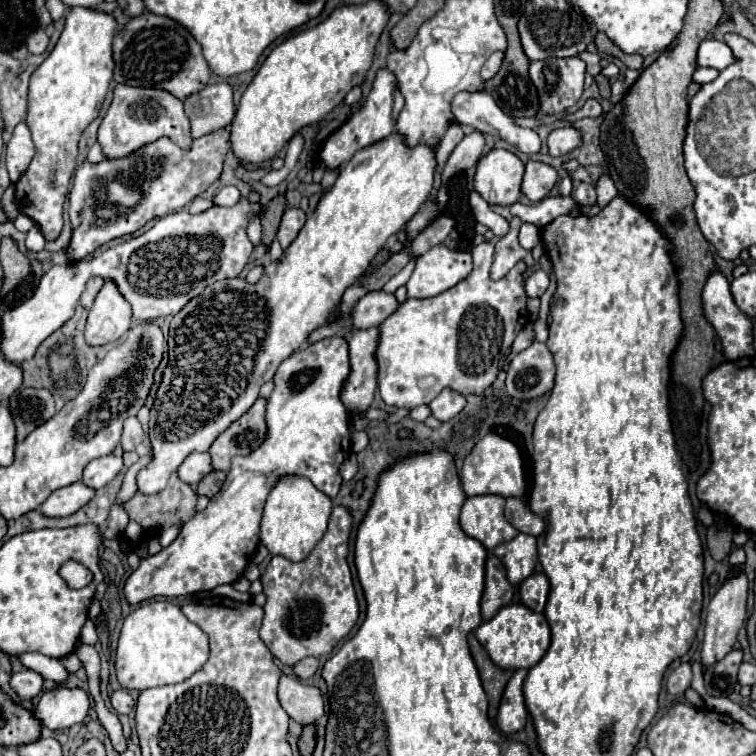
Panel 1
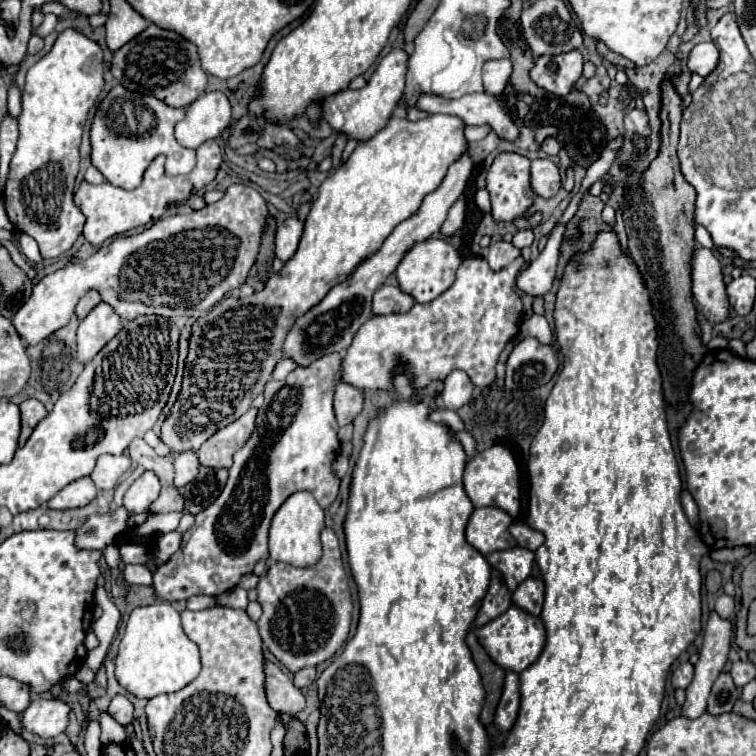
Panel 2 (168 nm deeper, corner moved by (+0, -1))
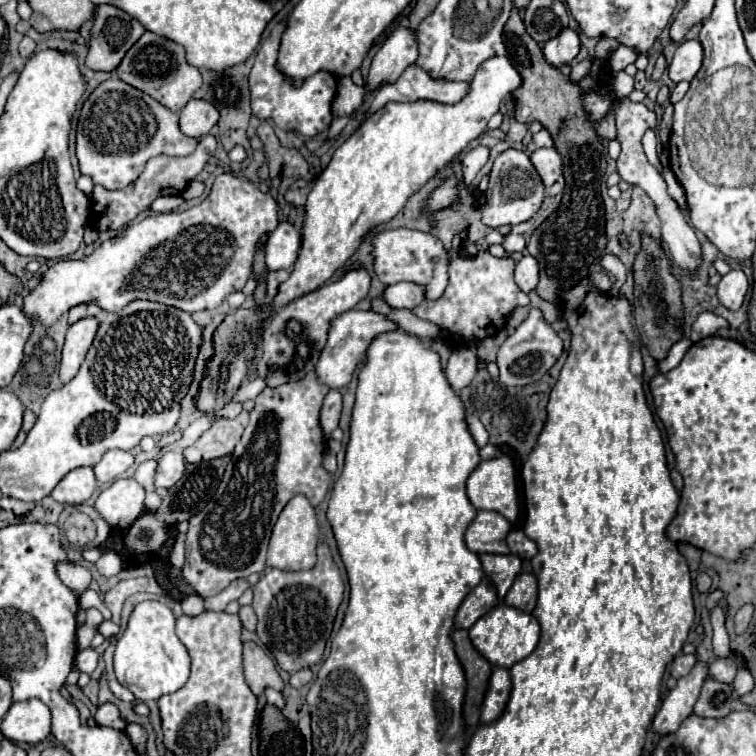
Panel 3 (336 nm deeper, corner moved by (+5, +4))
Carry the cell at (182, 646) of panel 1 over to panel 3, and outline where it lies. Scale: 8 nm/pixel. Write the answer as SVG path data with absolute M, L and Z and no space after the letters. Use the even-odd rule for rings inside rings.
M143 601L135 605L127 629L119 637L113 655L117 681L127 687L137 701L155 701L161 695L175 693L189 679L191 657L175 633L175 615L161 601Z

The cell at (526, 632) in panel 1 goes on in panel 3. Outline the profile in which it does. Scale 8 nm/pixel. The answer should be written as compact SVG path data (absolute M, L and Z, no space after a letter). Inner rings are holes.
M497 605L495 609L491 609L487 615L483 615L471 629L469 629L469 637L473 641L473 645L477 647L477 651L491 663L497 667L513 667L517 661L525 659L527 655L531 655L531 651L537 647L539 643L539 623L533 615L523 613L515 607L509 605Z

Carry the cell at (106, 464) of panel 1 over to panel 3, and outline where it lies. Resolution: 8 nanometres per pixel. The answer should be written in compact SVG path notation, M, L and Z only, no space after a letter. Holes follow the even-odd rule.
M107 451L103 455L103 459L93 467L95 477L99 483L107 483L113 481L115 477L119 477L123 471L127 471L133 465L133 455L129 451Z

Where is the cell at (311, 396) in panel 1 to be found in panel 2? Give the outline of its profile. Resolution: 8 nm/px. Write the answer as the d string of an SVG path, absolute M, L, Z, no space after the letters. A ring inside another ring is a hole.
M340 354L322 356L312 364L312 368L296 368L288 374L286 380L270 380L264 388L264 404L258 410L256 430L250 440L234 454L234 464L230 468L228 484L222 494L210 504L204 512L196 516L192 530L188 532L182 548L156 570L154 574L154 590L164 600L188 600L194 594L220 596L232 590L244 574L254 570L258 560L268 560L268 528L276 514L276 510L284 504L288 496L300 490L308 490L314 494L322 508L328 508L338 494L340 480L332 472L332 462L340 450L338 442L338 424L332 408L336 378L340 372ZM266 426L286 426L280 434L266 430Z

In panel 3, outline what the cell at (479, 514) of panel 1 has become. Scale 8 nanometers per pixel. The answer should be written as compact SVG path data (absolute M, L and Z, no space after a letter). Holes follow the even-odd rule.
M477 511L465 531L465 543L473 553L509 553L505 543L511 523L497 511Z

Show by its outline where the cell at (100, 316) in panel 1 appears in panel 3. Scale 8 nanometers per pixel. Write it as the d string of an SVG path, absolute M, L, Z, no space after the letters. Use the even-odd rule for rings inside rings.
M83 317L69 327L65 345L63 345L63 359L61 359L61 381L63 383L71 381L77 375L77 371L95 339L97 329L99 329L97 317Z

